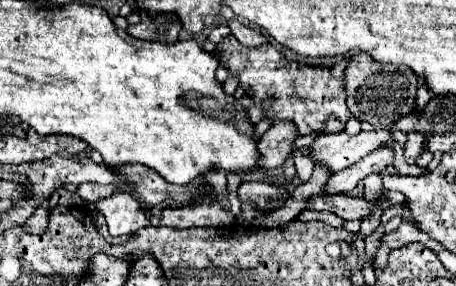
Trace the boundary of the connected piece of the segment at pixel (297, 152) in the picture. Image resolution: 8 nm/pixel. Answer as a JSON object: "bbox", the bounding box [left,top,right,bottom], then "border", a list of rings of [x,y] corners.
{"bbox":[294,147,314,181],"border":[[[298,147],[294,149],[294,165],[298,171],[298,177],[306,181],[312,171],[314,171],[314,161],[312,161],[312,149],[310,147]]]}

